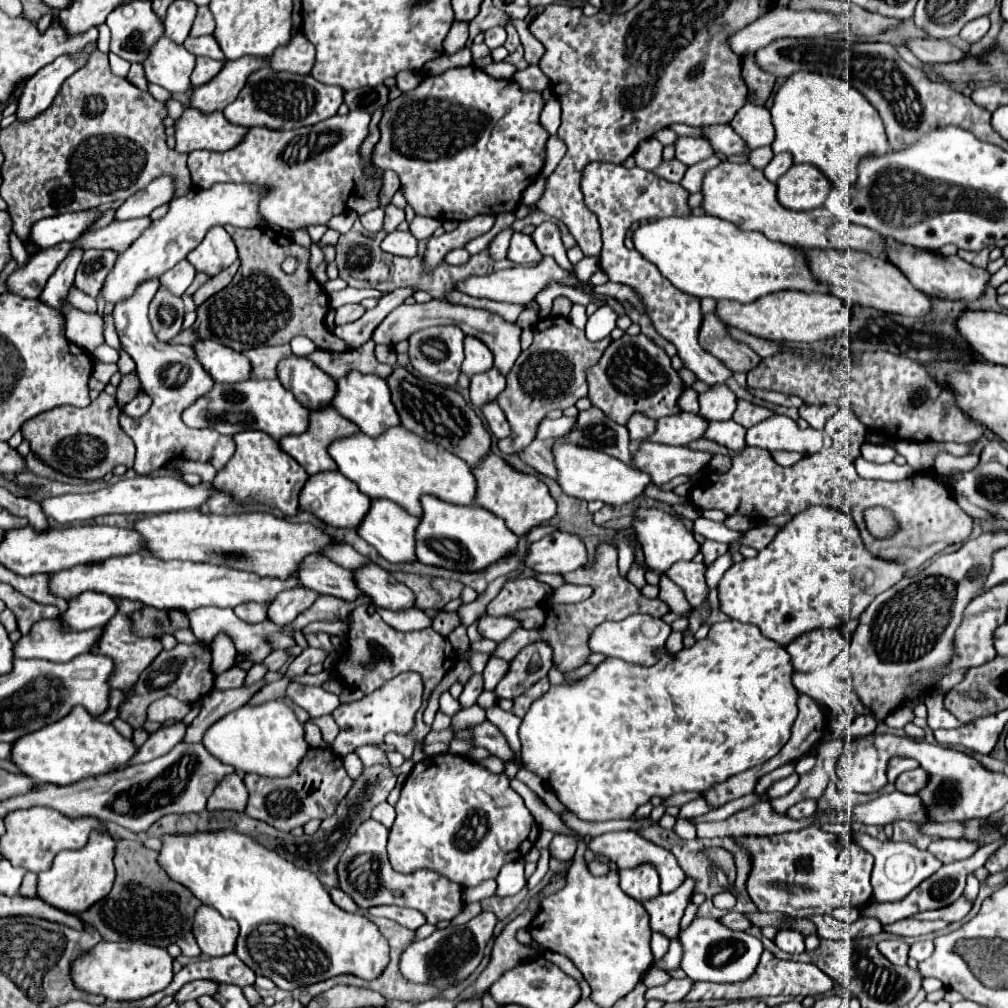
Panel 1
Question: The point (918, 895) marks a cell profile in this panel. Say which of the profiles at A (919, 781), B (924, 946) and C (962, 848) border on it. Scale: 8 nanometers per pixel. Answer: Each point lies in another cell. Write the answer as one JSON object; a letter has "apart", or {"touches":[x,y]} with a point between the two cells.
{"A":"apart","B":"apart","C":{"touches":[962,859]}}

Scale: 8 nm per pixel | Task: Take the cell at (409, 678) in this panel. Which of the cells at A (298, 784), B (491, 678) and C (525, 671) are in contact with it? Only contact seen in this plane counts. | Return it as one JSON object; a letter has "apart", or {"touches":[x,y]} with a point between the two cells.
{"A":{"touches":[336,753]},"B":"apart","C":"apart"}

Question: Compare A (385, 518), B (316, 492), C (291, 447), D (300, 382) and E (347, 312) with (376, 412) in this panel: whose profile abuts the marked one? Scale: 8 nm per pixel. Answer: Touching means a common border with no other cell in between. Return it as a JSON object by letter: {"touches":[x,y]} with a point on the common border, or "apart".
{"A":"apart","B":"apart","C":{"touches":[346,417]},"D":{"touches":[335,393]},"E":"apart"}

